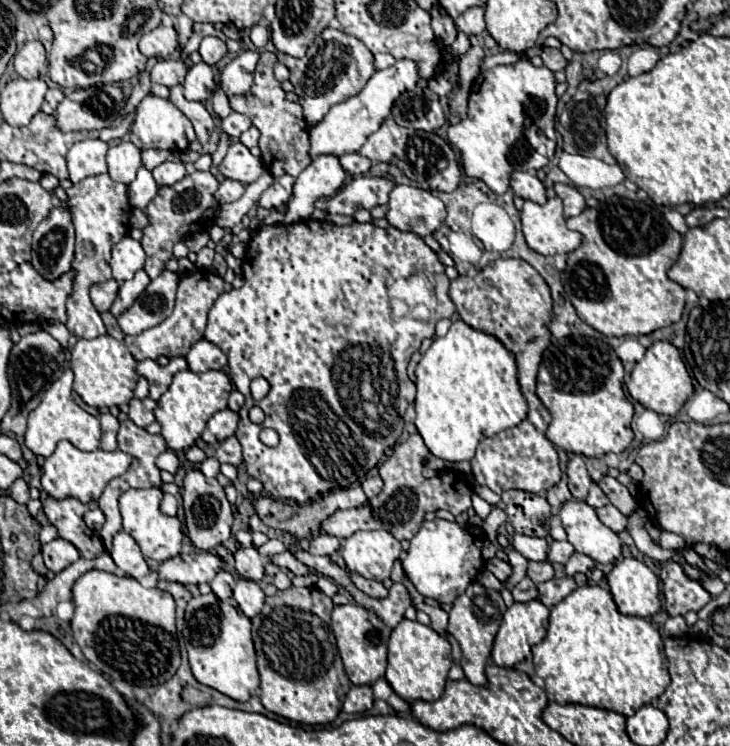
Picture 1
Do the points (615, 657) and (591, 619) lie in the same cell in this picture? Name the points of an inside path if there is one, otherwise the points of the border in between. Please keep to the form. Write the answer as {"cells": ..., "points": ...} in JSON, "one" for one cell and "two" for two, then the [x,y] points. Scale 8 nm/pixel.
{"cells":"one","points":[[616,652]]}

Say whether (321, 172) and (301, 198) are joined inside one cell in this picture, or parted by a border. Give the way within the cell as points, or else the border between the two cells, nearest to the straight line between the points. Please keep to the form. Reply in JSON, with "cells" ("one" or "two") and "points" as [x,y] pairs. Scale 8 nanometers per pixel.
{"cells":"one","points":[[307,188]]}

